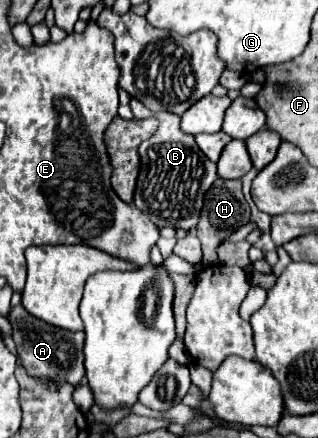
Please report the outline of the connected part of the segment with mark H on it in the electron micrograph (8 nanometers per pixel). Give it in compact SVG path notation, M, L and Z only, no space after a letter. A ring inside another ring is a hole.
M218 178L212 188L206 192L204 198L204 208L200 214L200 222L198 222L198 238L202 242L202 250L204 250L204 260L202 264L214 264L214 260L218 260L218 246L224 242L224 238L228 238L232 232L236 232L240 226L250 222L250 206L242 194L242 184L240 180L222 180Z

